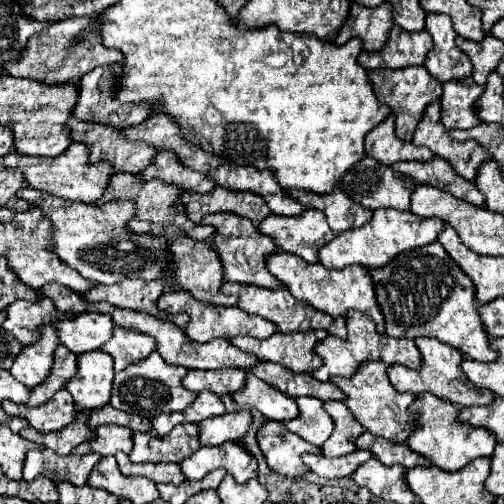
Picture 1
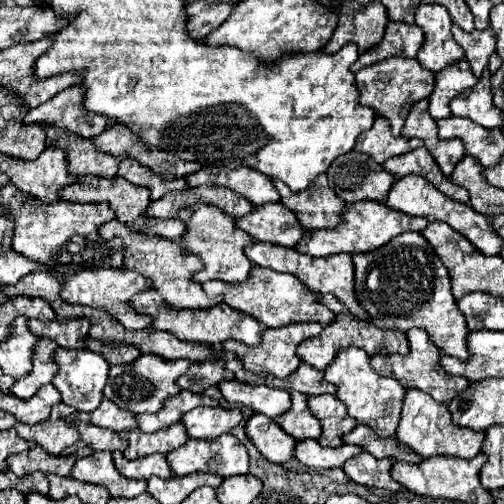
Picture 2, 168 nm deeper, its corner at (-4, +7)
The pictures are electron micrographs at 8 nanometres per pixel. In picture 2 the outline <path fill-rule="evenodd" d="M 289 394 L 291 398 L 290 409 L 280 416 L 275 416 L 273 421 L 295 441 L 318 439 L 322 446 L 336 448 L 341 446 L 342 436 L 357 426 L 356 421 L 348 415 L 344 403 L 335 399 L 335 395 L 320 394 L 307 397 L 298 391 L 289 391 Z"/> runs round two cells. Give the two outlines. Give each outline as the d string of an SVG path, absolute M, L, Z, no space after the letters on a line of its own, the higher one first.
M289 391L290 409L273 421L295 441L318 439L322 433L320 421L313 416L308 408L308 397L298 391Z
M332 394L308 397L308 408L320 421L322 433L318 442L324 447L336 448L342 444L342 436L357 426L347 413L346 406Z

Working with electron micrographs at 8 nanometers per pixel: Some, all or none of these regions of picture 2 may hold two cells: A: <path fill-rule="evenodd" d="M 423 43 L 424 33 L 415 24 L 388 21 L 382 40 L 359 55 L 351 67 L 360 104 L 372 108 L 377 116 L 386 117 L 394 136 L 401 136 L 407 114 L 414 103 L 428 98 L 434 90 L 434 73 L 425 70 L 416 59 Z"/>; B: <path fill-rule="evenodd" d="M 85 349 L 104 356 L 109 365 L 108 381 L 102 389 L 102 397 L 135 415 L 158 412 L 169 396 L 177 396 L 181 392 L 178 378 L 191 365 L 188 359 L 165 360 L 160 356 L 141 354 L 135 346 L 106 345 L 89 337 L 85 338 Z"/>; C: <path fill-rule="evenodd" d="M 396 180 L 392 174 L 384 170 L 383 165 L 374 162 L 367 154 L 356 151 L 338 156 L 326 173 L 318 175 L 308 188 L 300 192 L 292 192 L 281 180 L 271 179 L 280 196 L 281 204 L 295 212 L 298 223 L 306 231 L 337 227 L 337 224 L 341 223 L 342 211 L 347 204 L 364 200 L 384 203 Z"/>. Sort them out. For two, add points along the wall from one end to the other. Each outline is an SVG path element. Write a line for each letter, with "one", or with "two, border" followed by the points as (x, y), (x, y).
A: two, border (415, 59), (402, 56), (386, 57), (373, 64), (365, 65), (355, 75)
B: two, border (141, 354), (133, 361), (109, 367)
C: two, border (325, 173), (328, 186), (345, 204)

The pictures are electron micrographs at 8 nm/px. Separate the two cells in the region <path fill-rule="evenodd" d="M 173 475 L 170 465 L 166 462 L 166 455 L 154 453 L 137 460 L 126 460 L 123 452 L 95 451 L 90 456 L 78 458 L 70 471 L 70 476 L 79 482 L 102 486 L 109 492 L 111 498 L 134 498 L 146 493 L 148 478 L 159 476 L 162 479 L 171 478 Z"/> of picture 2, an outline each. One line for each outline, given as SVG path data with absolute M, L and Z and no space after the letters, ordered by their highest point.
M95 451L90 456L78 458L70 476L79 482L106 488L111 498L134 498L146 493L147 481L120 475L114 467L111 452Z
M123 452L112 453L114 467L120 475L132 480L148 480L148 478L159 476L162 479L171 478L173 475L170 465L166 462L166 455L154 453L137 460L126 460Z

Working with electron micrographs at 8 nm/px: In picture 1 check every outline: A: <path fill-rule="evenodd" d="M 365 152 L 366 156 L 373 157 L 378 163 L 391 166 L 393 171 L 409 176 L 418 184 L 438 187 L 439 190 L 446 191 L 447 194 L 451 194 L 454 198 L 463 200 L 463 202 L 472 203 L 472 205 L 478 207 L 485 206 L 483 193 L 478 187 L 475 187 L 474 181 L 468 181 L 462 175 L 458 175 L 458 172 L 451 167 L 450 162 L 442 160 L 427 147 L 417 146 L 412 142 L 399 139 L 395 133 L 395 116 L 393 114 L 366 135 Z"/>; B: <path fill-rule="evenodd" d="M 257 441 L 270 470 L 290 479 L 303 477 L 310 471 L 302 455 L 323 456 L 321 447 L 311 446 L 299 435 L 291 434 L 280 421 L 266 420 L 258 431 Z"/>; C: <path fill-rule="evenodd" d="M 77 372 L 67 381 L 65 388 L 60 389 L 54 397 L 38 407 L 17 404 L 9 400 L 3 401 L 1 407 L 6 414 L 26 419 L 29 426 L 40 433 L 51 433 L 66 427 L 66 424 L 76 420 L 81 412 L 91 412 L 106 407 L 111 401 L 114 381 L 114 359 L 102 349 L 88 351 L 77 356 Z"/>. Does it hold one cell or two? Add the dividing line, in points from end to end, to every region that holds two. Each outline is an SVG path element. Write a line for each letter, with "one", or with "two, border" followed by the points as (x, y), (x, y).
A: two, border (436, 156), (424, 161), (413, 159), (400, 160), (391, 166)
B: one
C: two, border (65, 387), (72, 397), (73, 404), (80, 412)

